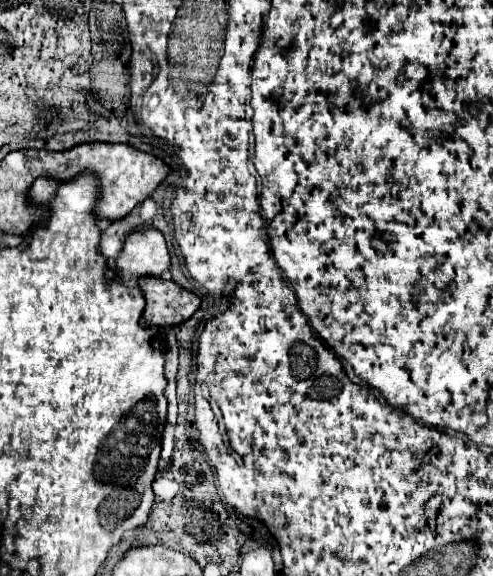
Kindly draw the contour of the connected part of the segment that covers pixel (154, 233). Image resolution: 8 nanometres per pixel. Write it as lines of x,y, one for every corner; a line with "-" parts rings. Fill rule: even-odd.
156,228
132,232
116,258
116,272
122,280
140,278
146,274
162,276
166,270
170,270
170,254
164,234

